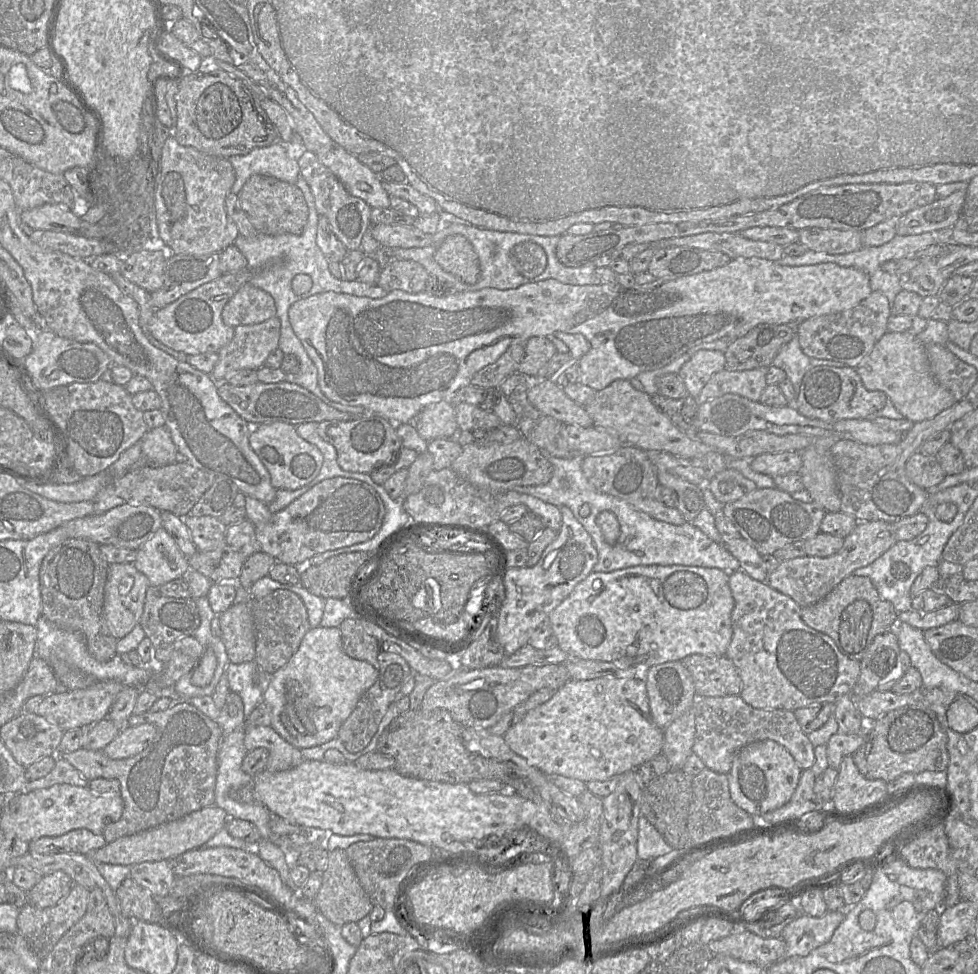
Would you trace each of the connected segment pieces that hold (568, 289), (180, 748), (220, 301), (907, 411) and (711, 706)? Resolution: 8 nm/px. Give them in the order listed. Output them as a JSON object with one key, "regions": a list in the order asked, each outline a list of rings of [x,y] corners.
{"regions":[[[[759,257],[731,259],[726,265],[697,274],[680,277],[677,279],[655,279],[652,282],[624,287],[607,284],[598,285],[570,285],[561,283],[555,279],[547,279],[538,282],[530,282],[514,289],[500,290],[496,288],[483,288],[476,291],[464,291],[437,296],[427,292],[408,293],[402,290],[388,292],[383,298],[370,298],[355,296],[346,293],[324,292],[315,294],[293,303],[288,310],[290,324],[295,335],[301,341],[310,359],[318,371],[318,384],[327,398],[332,401],[361,406],[376,416],[385,418],[394,424],[414,423],[419,413],[428,405],[443,399],[451,399],[451,396],[460,388],[472,384],[472,378],[483,367],[496,362],[509,346],[517,343],[525,343],[529,338],[536,336],[553,336],[555,332],[569,334],[582,334],[590,343],[589,351],[580,358],[578,366],[578,383],[589,386],[595,391],[607,387],[618,379],[631,380],[639,373],[655,370],[668,365],[691,348],[705,342],[712,342],[720,338],[737,339],[747,334],[754,327],[761,324],[788,324],[801,322],[815,316],[834,314],[853,308],[866,299],[872,290],[869,276],[862,270],[852,267],[842,267],[836,263],[819,263],[813,265],[787,266],[780,265]]],[[[182,700],[163,711],[132,714],[127,726],[145,723],[156,728],[156,736],[144,750],[130,758],[115,760],[102,751],[83,747],[62,753],[59,757],[68,761],[89,781],[107,778],[120,782],[124,809],[121,818],[105,828],[103,835],[106,843],[215,805],[217,756],[222,735],[219,725],[190,701]]],[[[246,267],[237,272],[223,273],[217,279],[200,285],[167,306],[156,309],[148,324],[148,331],[164,345],[187,355],[218,353],[234,336],[234,327],[222,320],[222,310],[251,277],[252,272]]],[[[887,331],[859,363],[856,371],[867,390],[883,391],[903,418],[914,423],[931,419],[957,402],[935,380],[925,346],[910,334]]],[[[740,696],[698,698],[693,706],[695,714],[695,738],[692,752],[697,755],[706,768],[728,774],[735,756],[747,745],[758,741],[773,740],[785,747],[802,770],[811,769],[815,763],[815,747],[805,735],[794,712],[781,709],[756,709],[748,705]]]]}

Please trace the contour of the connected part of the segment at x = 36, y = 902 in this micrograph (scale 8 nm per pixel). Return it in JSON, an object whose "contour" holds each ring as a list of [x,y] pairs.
{"contour":[[[63,871],[45,875],[28,892],[28,903],[37,908],[49,908],[63,901],[72,888],[72,879]]]}

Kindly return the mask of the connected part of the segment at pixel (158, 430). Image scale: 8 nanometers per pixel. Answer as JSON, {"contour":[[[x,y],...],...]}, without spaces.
{"contour":[[[166,425],[148,429],[140,442],[141,457],[147,465],[168,465],[176,462],[180,455]]]}

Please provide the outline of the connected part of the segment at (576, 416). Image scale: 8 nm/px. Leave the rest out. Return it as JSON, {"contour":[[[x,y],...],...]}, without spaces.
{"contour":[[[537,379],[527,391],[527,399],[537,410],[565,425],[594,426],[584,407],[572,401],[554,379]]]}

